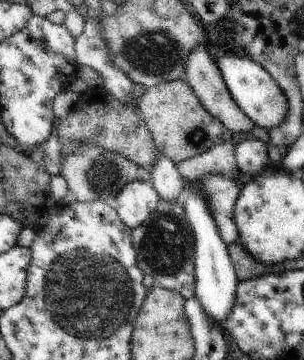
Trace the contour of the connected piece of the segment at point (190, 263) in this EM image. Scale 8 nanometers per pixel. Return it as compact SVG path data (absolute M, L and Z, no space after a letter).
M160 199L157 209L146 217L146 221L140 227L131 229L131 237L138 267L146 275L152 276L156 285L180 293L186 301L195 296L194 235L192 227L186 221L184 205Z

